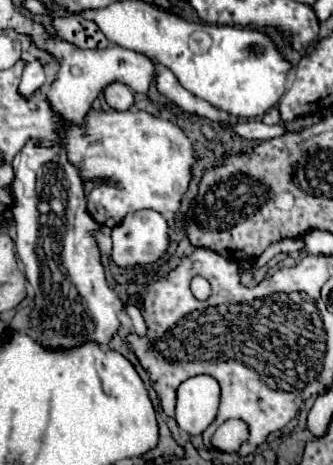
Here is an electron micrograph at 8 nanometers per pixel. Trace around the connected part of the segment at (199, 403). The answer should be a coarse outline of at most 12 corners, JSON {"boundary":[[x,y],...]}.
{"boundary":[[212,376],[180,384],[176,422],[200,436],[216,418]]}

